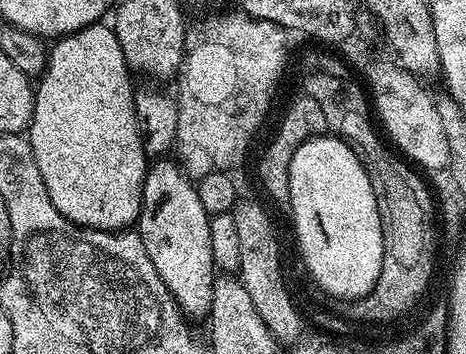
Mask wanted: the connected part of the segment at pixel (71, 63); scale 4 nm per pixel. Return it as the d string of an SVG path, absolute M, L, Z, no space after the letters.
M97 22L86 26L77 32L71 32L69 36L59 37L55 41L56 45L51 45L48 53L47 63L44 65L43 72L38 77L38 83L34 91L34 110L32 111L32 122L26 129L26 139L32 147L34 162L38 162L38 174L42 174L42 182L46 182L46 194L50 202L70 222L80 224L84 228L97 228L103 232L118 232L128 230L139 221L140 203L144 197L144 175L150 167L149 157L144 154L144 147L140 141L140 131L138 122L134 114L134 83L132 84L133 73L130 71L126 58L122 54L122 46L118 42L115 31L111 27L107 28L107 23Z

